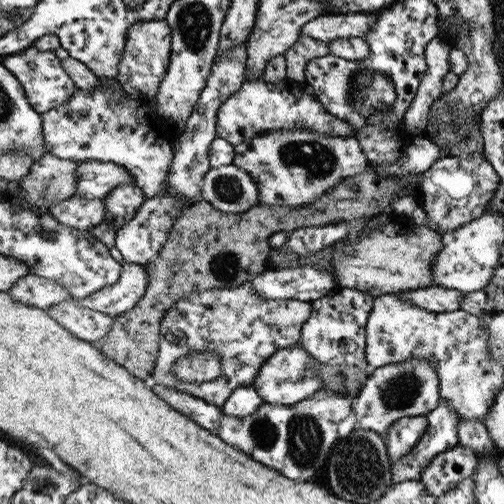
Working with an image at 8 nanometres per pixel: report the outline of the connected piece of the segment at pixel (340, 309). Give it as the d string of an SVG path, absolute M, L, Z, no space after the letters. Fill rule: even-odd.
M336 286L327 296L313 301L311 306L313 314L308 322L304 322L299 345L318 362L322 389L350 396L353 406L368 379L367 322L372 314L374 298L362 290Z

